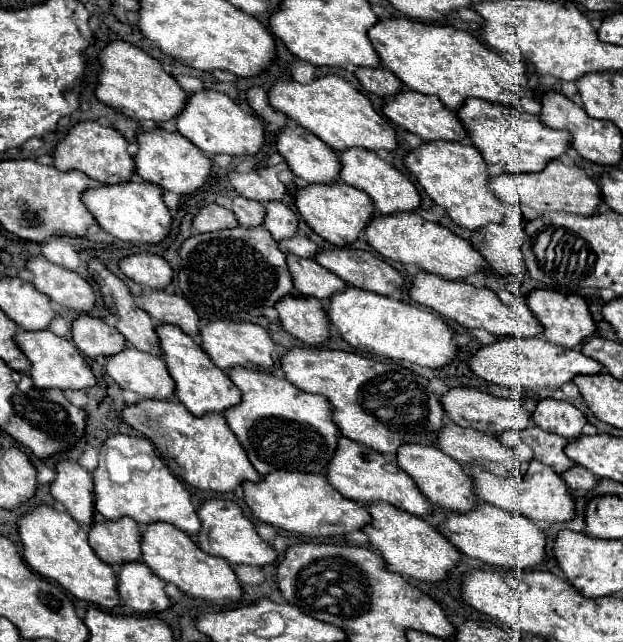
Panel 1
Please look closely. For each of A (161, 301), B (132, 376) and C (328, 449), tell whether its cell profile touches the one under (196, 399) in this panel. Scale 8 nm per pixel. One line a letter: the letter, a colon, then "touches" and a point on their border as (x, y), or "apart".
A: touches (178, 327)
B: touches (170, 375)
C: touches (238, 389)

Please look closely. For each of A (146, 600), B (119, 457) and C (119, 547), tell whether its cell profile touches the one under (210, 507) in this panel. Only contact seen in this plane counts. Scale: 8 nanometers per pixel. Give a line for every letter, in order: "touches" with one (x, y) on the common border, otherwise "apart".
A: apart
B: touches (199, 520)
C: apart

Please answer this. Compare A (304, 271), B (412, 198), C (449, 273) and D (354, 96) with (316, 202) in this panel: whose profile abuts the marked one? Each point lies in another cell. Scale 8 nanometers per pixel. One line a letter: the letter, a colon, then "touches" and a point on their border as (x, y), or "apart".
A: apart
B: touches (362, 191)
C: touches (368, 224)
D: apart

